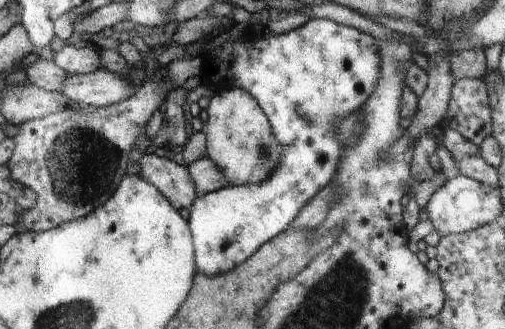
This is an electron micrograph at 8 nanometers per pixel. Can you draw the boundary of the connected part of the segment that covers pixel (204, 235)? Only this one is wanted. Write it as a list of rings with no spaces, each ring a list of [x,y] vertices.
[[[308,19],[302,26],[290,32],[261,35],[255,42],[251,37],[250,34],[245,34],[241,42],[226,43],[222,48],[208,52],[204,57],[204,74],[199,77],[212,82],[217,91],[238,86],[254,95],[283,145],[283,158],[267,181],[244,186],[230,185],[211,193],[200,194],[195,204],[188,209],[188,222],[195,239],[196,266],[200,268],[200,274],[208,276],[226,273],[242,265],[247,258],[258,252],[261,245],[289,229],[308,201],[332,182],[340,160],[336,122],[340,118],[355,115],[375,92],[376,86],[380,84],[380,77],[383,76],[383,62],[377,40],[359,29],[330,19]]]

